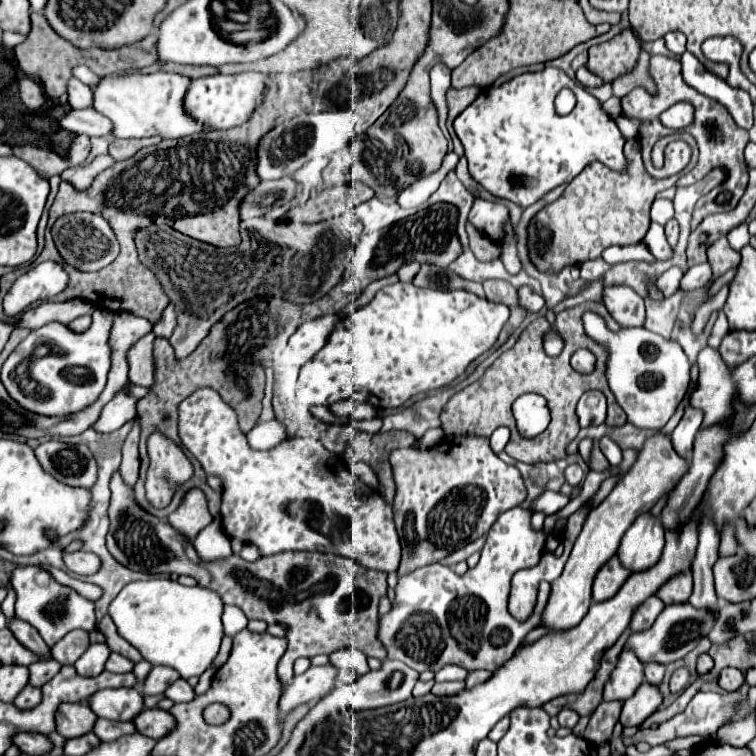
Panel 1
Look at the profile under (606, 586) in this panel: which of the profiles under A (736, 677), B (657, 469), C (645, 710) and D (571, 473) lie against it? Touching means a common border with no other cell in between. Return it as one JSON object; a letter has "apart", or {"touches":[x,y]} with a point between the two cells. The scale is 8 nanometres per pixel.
{"A":"apart","B":{"touches":[595,575]},"C":"apart","D":"apart"}

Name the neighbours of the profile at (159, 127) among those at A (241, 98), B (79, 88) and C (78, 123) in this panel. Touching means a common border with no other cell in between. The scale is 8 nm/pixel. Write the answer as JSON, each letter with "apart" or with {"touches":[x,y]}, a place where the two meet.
{"A":{"touches":[190,112]},"B":{"touches":[93,97]},"C":{"touches":[105,116]}}

